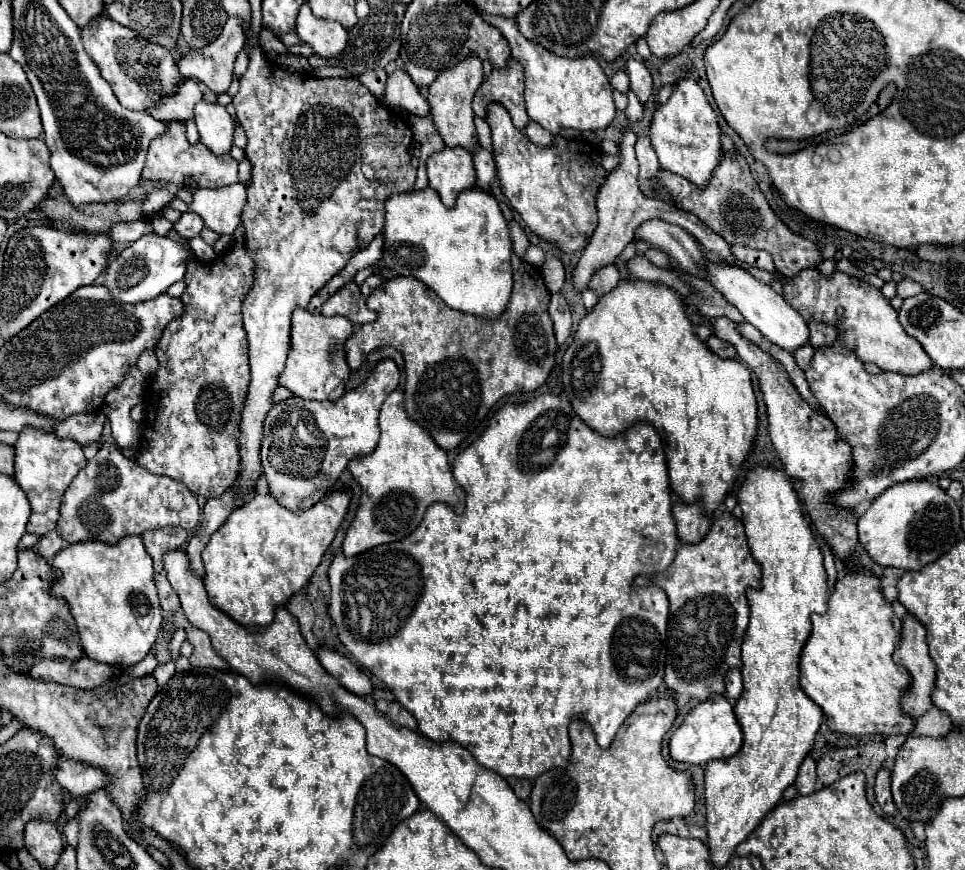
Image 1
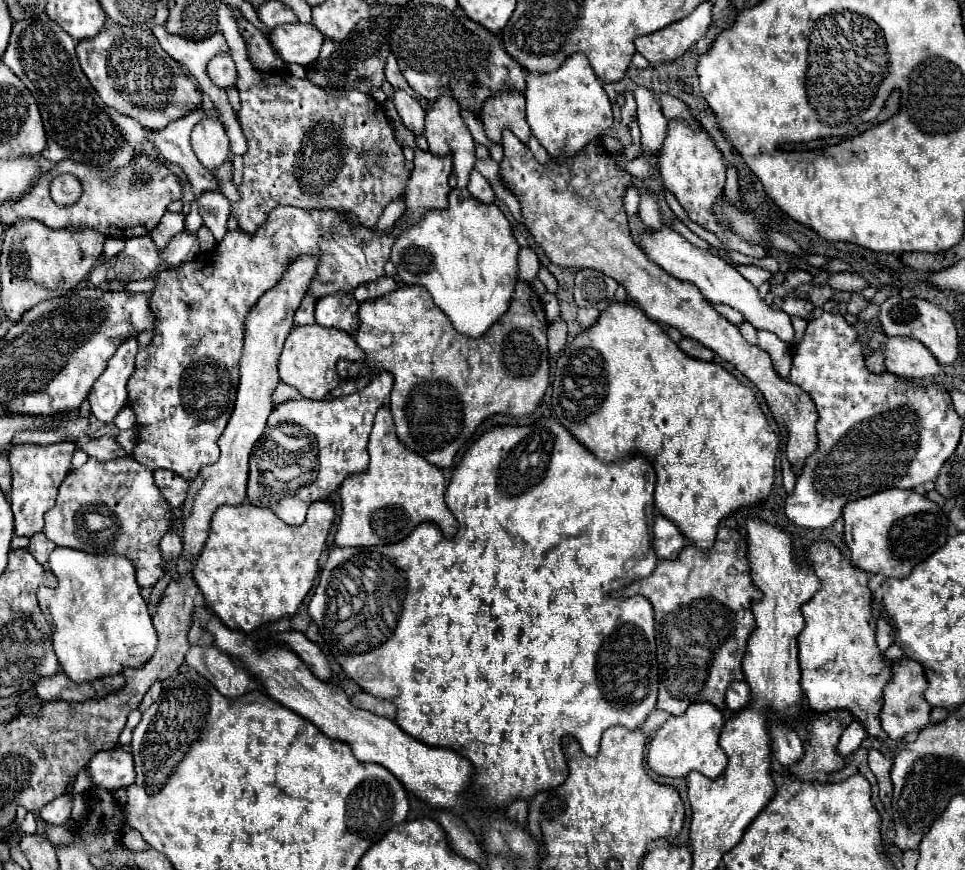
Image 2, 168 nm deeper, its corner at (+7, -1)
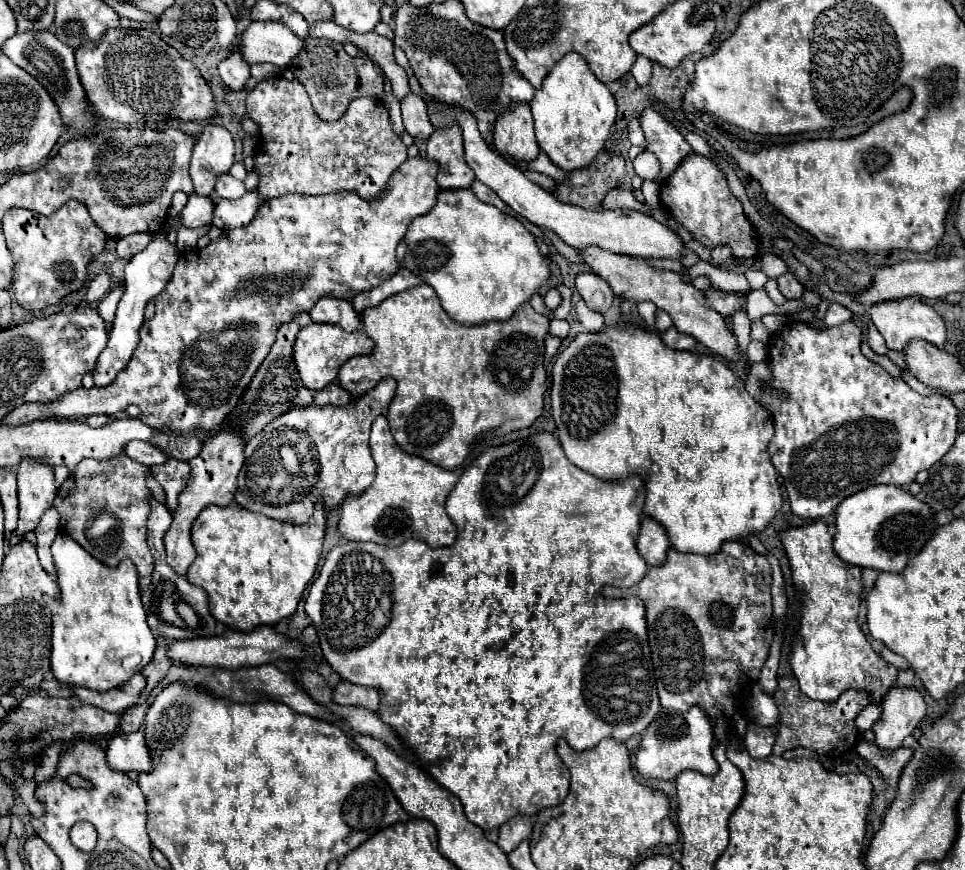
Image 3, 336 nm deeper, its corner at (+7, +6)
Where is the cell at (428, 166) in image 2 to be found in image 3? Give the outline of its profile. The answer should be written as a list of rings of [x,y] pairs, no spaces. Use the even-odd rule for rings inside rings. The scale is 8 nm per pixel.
[[[415,156],[405,160],[399,170],[391,174],[383,192],[373,200],[365,200],[355,192],[335,192],[327,196],[289,194],[267,200],[247,226],[223,230],[223,234],[217,240],[211,240],[207,248],[195,248],[179,256],[169,284],[163,294],[155,298],[155,316],[145,320],[139,330],[139,346],[135,348],[131,362],[117,374],[111,386],[93,386],[89,390],[77,388],[49,404],[21,404],[1,422],[19,426],[55,416],[65,420],[79,420],[81,416],[87,418],[91,414],[109,416],[134,404],[141,408],[141,420],[145,424],[169,430],[151,438],[157,448],[175,460],[187,462],[195,458],[195,454],[201,452],[201,442],[195,434],[215,430],[233,410],[259,364],[269,354],[281,324],[295,318],[299,312],[309,312],[323,296],[351,302],[357,294],[373,290],[399,270],[395,248],[405,236],[411,220],[427,214],[435,206],[439,192],[435,176],[437,164]]]

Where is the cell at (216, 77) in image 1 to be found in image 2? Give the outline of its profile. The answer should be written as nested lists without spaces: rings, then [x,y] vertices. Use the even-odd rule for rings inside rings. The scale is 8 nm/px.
[[[219,53],[215,55],[209,65],[207,65],[207,75],[217,87],[231,87],[237,81],[237,71],[235,63],[229,53]]]

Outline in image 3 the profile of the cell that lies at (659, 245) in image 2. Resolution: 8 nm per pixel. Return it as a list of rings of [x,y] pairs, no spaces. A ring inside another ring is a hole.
[[[427,94],[423,96],[423,100],[427,102],[427,114],[435,128],[449,128],[449,124],[461,126],[463,142],[465,142],[465,160],[467,160],[469,168],[475,172],[475,178],[481,180],[483,184],[487,184],[491,190],[495,190],[499,194],[499,198],[507,206],[513,208],[513,212],[527,218],[531,224],[555,232],[565,244],[579,248],[579,250],[583,250],[587,246],[599,246],[603,250],[627,254],[627,256],[641,256],[641,258],[653,256],[653,258],[671,258],[671,260],[681,258],[681,252],[685,250],[685,246],[683,246],[681,238],[675,232],[671,232],[665,224],[657,222],[655,218],[651,218],[647,214],[633,212],[633,210],[585,210],[581,206],[559,202],[551,192],[547,192],[541,186],[537,186],[535,182],[531,182],[519,168],[515,168],[513,164],[503,160],[493,148],[489,148],[485,144],[485,140],[481,138],[481,134],[477,130],[477,122],[475,122],[473,114],[469,114],[467,110],[457,108],[457,106],[433,108],[431,102],[439,102],[439,100],[433,96],[427,96]]]

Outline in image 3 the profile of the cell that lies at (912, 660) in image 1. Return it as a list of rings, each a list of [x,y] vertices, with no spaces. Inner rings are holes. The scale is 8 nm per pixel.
[[[893,688],[881,702],[883,714],[873,724],[875,744],[885,754],[893,754],[903,746],[903,740],[925,718],[925,702],[919,690]]]

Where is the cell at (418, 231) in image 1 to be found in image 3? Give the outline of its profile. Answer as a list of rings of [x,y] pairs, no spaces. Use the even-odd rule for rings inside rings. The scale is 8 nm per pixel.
[[[469,188],[439,192],[437,204],[431,208],[431,212],[417,216],[411,222],[405,242],[407,242],[407,254],[403,260],[405,268],[409,268],[413,274],[419,274],[429,286],[433,286],[445,312],[455,322],[467,326],[491,320],[503,322],[511,318],[521,304],[529,302],[533,294],[541,292],[541,288],[547,286],[551,274],[547,260],[543,258],[543,254],[535,244],[535,236],[515,216],[503,214],[495,206],[475,198],[475,194]]]

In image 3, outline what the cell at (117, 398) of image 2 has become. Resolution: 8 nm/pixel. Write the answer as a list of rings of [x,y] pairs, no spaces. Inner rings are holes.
[[[155,234],[151,244],[143,252],[135,254],[129,260],[129,264],[125,266],[125,282],[123,282],[125,292],[123,292],[123,296],[119,300],[119,306],[117,306],[117,312],[115,312],[115,320],[113,320],[113,328],[109,332],[107,348],[99,354],[97,366],[93,370],[95,386],[109,386],[115,380],[115,376],[131,360],[131,354],[139,344],[139,328],[143,324],[145,304],[147,304],[149,298],[155,298],[167,286],[167,282],[171,280],[171,274],[173,274],[173,268],[175,268],[175,262],[177,262],[177,254],[179,254],[177,248],[171,246],[165,236]]]

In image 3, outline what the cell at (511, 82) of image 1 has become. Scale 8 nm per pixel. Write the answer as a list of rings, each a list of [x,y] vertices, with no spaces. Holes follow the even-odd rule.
[[[517,104],[515,110],[507,110],[497,118],[493,146],[501,156],[513,160],[535,160],[539,156],[539,146],[533,132],[533,116],[527,104]]]

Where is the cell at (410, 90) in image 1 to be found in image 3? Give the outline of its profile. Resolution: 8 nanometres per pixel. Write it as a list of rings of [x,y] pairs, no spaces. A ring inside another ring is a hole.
[[[409,94],[401,102],[401,112],[403,112],[403,124],[405,130],[415,138],[415,140],[427,140],[429,134],[435,130],[427,118],[425,102],[417,94]]]

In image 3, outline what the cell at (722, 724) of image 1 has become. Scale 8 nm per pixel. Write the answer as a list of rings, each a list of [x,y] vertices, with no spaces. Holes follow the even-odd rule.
[[[697,706],[685,714],[661,710],[643,734],[641,746],[635,754],[635,768],[649,780],[675,780],[681,770],[695,770],[705,776],[717,774],[719,766],[713,758],[713,724],[707,714]]]

